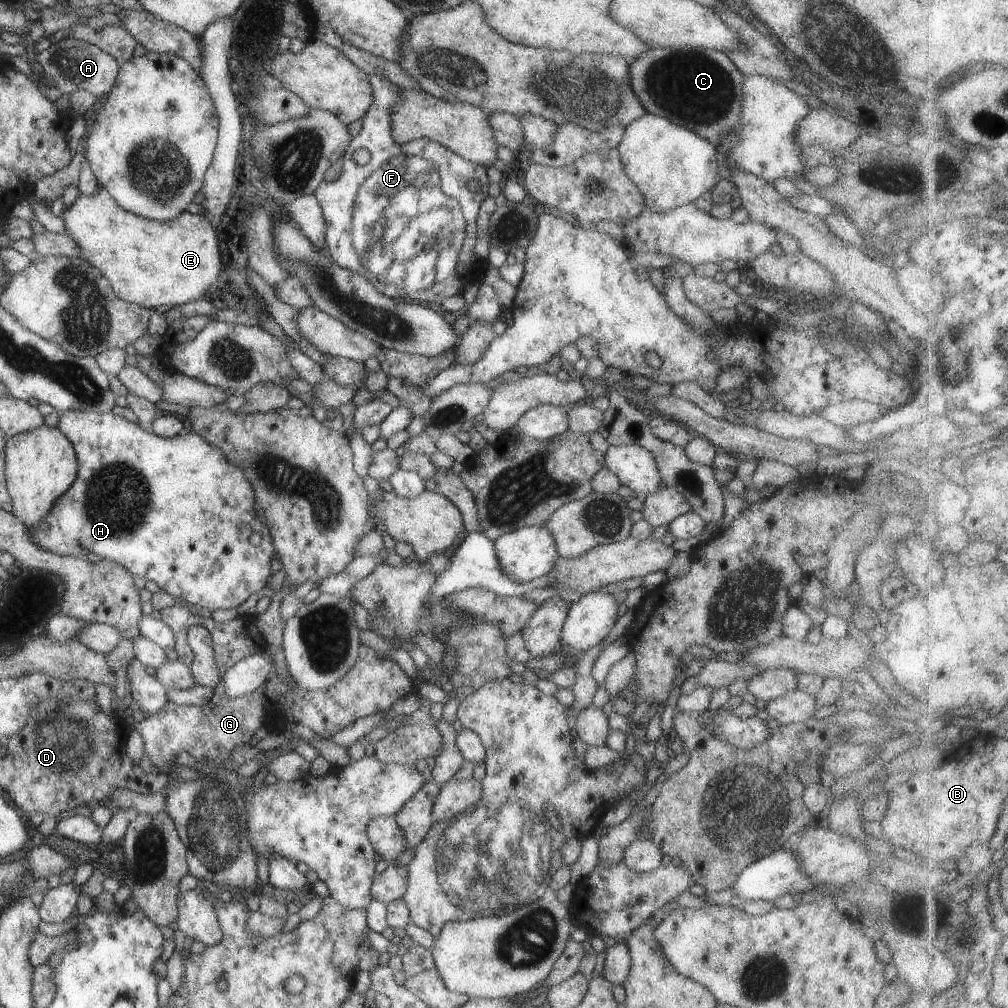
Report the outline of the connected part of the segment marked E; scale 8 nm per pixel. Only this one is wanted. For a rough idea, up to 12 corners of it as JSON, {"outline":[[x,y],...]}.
{"outline":[[99,187],[61,210],[80,258],[148,310],[203,298],[215,224],[123,211]]}

